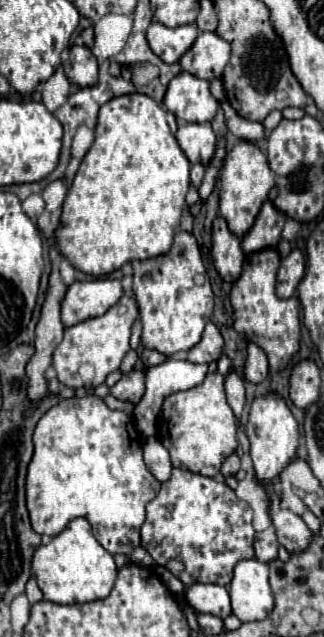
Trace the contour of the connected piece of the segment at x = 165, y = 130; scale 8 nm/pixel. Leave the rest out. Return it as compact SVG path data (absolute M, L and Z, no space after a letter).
M145 94L119 96L99 110L95 142L63 202L57 244L81 272L107 276L125 262L165 254L189 190L189 160L175 140L177 120Z

